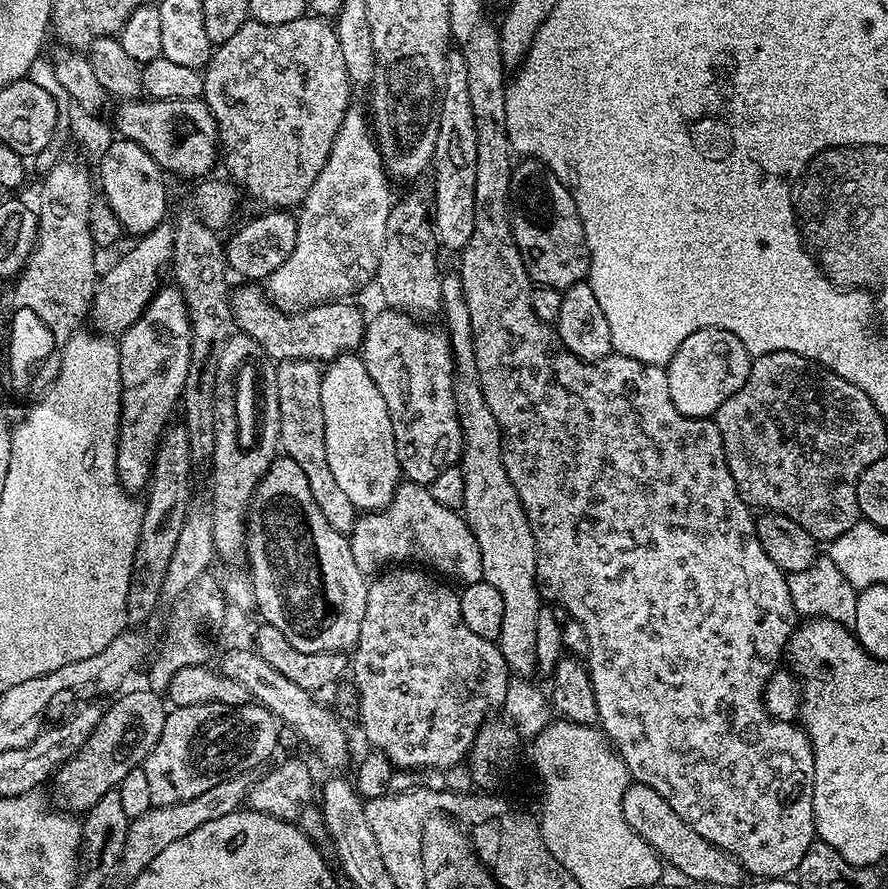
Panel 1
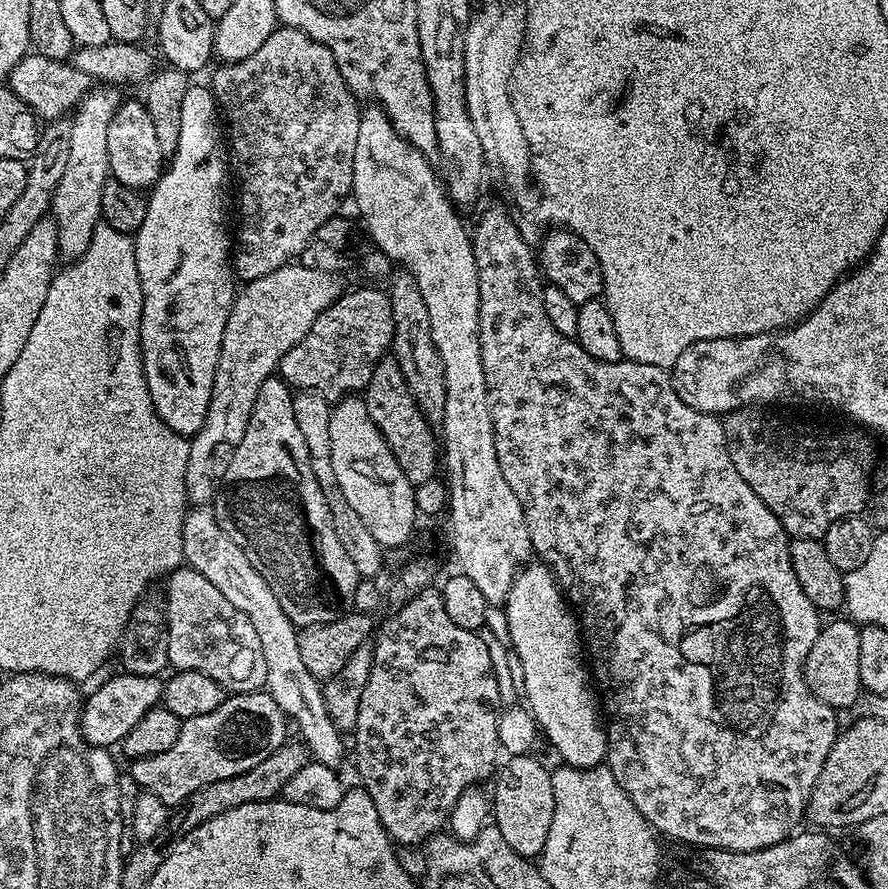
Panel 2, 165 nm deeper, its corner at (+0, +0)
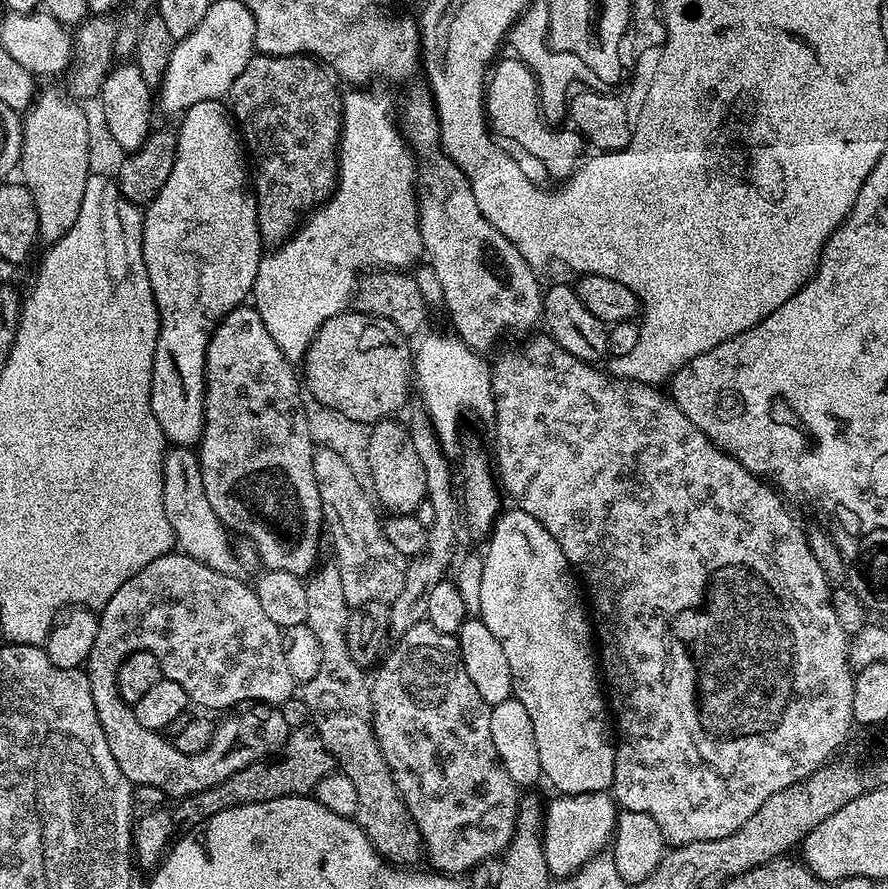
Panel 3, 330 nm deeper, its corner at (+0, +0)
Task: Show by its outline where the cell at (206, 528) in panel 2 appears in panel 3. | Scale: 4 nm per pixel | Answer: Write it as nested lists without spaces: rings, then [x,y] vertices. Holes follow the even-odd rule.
[[[188,446],[171,447],[163,462],[163,506],[170,520],[172,532],[177,538],[179,549],[208,568],[220,574],[239,577],[244,570],[239,553],[228,538],[229,531],[221,522],[210,502],[202,483],[199,455]]]

